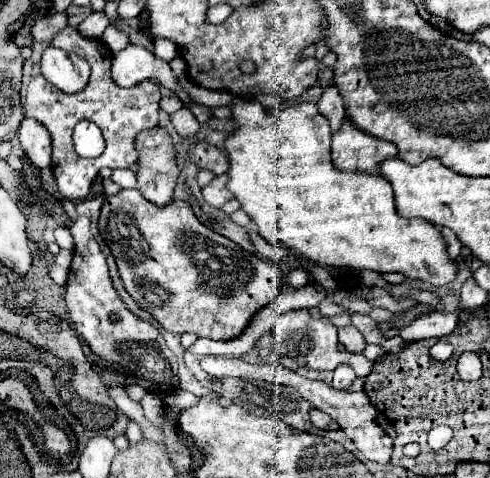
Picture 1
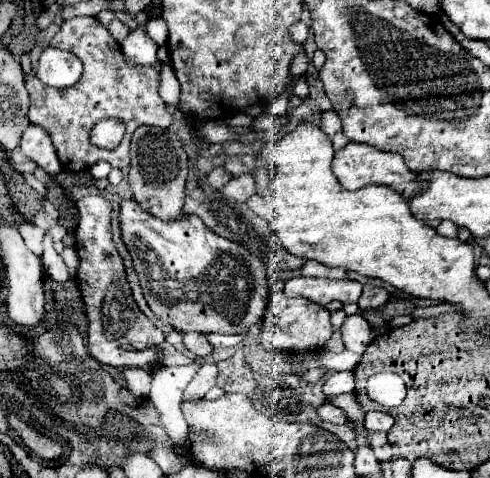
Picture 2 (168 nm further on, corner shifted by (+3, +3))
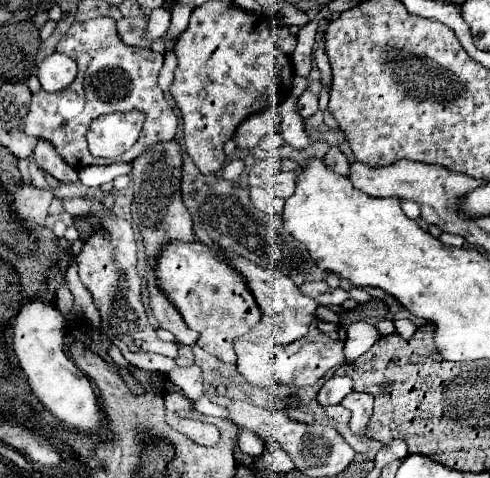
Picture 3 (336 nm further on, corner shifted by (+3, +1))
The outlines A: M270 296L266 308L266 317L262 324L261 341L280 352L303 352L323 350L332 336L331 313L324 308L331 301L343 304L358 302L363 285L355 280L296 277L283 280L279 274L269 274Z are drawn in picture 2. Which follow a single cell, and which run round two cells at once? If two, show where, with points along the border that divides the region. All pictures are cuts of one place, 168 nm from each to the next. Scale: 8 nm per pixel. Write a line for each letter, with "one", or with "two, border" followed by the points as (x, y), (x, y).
A: two, border (285, 280), (282, 291), (287, 296), (306, 296), (323, 308)

